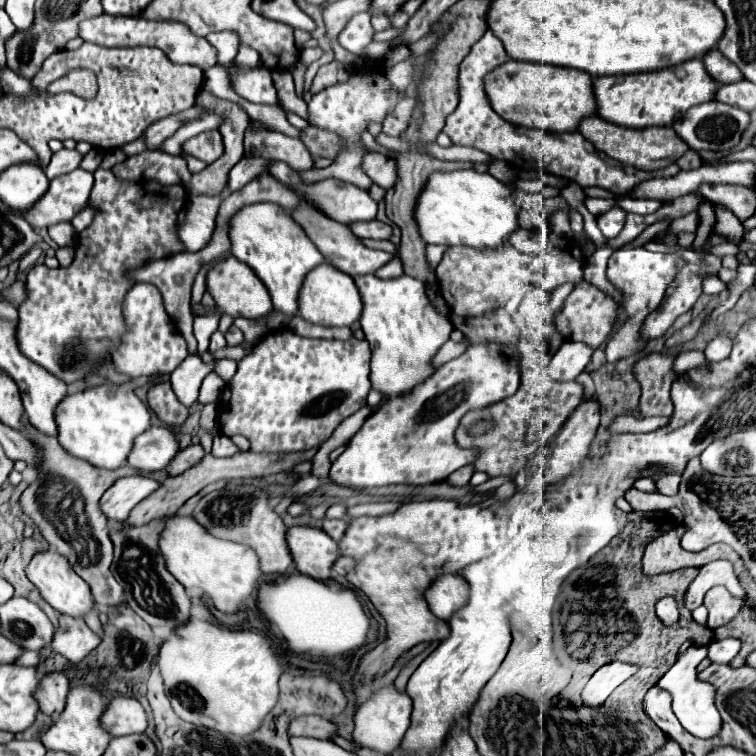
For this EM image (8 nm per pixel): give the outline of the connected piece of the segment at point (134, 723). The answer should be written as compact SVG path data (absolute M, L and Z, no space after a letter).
M112 698L102 718L104 728L112 736L138 734L148 728L148 716L136 698Z

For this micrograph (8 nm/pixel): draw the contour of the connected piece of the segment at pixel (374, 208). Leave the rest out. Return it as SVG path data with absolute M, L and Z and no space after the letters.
M328 178L316 184L304 184L296 188L308 202L318 204L322 212L342 224L354 224L362 220L374 220L378 214L378 204L370 194L354 184Z

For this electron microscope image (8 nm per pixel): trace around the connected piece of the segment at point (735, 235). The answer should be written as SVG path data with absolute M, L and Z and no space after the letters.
M716 206L716 224L714 224L714 232L726 236L730 242L740 244L742 236L744 236L744 228L742 222L724 206Z

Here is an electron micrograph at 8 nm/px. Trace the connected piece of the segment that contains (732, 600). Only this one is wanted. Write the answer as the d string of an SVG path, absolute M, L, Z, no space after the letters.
M714 586L704 597L704 606L708 610L708 627L715 630L726 625L740 612L744 603L744 599L732 596L724 586Z

